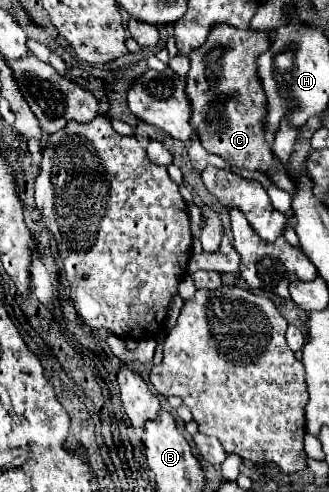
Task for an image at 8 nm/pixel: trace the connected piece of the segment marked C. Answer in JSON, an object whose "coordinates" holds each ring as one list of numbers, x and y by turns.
{"coordinates":[[215,26,207,42,189,56,191,70,187,74,187,96,193,108,191,124,207,152,223,156,237,168,269,172,269,178,277,188,293,194,293,180,279,172,279,164,265,142,263,116,267,114,267,100,259,76,255,74,257,58,265,50,269,50,267,32]]}

